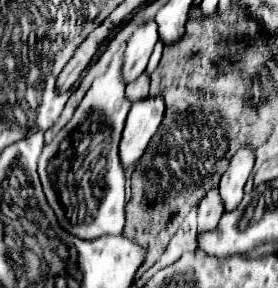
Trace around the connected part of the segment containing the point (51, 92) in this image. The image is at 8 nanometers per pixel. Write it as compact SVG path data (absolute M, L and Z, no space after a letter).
M53 65L51 75L47 75L43 81L43 85L45 85L43 99L37 109L37 129L41 129L41 131L47 131L59 119L59 115L65 107L65 101L67 101L67 97L59 97L55 93L55 77L59 71L61 71L61 65Z

